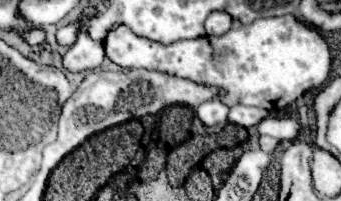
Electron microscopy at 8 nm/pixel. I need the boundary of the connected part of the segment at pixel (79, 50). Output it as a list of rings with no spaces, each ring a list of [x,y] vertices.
[[[79,34],[77,42],[67,50],[63,56],[63,66],[69,72],[83,72],[83,70],[95,70],[101,66],[105,58],[103,44],[91,40],[87,34]]]

